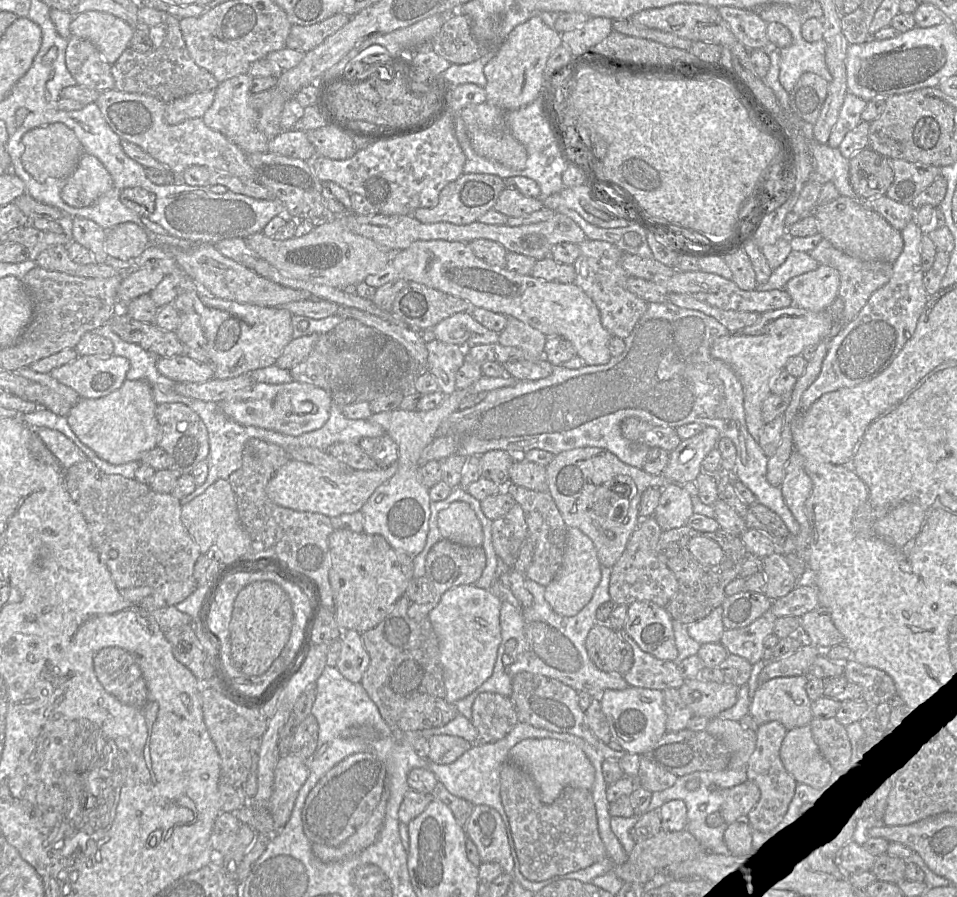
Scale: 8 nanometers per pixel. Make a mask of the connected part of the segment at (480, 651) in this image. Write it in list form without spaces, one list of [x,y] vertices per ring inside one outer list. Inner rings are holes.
[[[460,585],[447,590],[428,619],[438,638],[445,700],[455,704],[480,687],[493,673],[501,643],[502,602],[488,589]]]

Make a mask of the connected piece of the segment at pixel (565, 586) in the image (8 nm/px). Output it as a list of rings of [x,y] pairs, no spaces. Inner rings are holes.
[[[568,527],[562,566],[554,580],[545,588],[546,601],[557,614],[575,616],[591,600],[601,579],[601,567],[592,540],[578,528]]]

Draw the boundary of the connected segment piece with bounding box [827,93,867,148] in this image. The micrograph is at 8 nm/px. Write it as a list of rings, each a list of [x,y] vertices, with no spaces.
[[[846,93],[843,105],[839,111],[837,122],[832,128],[827,145],[838,148],[845,135],[854,129],[862,120],[861,113],[867,102],[851,93]]]

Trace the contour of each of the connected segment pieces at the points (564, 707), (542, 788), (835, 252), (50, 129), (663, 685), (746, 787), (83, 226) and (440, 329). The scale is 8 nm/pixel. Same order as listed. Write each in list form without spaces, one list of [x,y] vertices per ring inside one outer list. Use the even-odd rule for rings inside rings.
[[[530,672],[517,673],[512,681],[512,700],[518,721],[535,728],[552,732],[571,734],[582,738],[593,746],[604,759],[616,759],[625,776],[635,779],[639,775],[640,756],[624,750],[617,752],[599,740],[591,731],[585,717],[585,711],[578,703],[578,692],[564,683],[540,674]]]
[[[552,738],[525,739],[513,746],[508,760],[525,770],[534,780],[544,804],[553,803],[567,787],[591,791],[595,769],[585,753],[576,745]]]
[[[822,238],[820,243],[810,252],[809,255],[820,265],[827,265],[839,272],[840,285],[838,296],[844,302],[842,325],[851,322],[865,306],[871,294],[884,286],[891,278],[893,263],[886,261],[864,261],[851,257],[843,251],[835,248],[828,240]]]
[[[54,123],[31,129],[22,138],[22,165],[37,182],[47,179],[68,178],[85,153],[75,133],[62,123]]]
[[[625,630],[616,631],[633,651],[633,666],[624,675],[629,687],[664,691],[669,688],[679,689],[684,684],[679,662],[657,659],[643,652]]]
[[[749,780],[730,789],[717,788],[716,791],[723,798],[720,814],[728,825],[746,821],[749,812],[760,799],[759,788]]]
[[[72,219],[72,237],[76,242],[88,249],[93,257],[93,264],[104,264],[107,254],[104,250],[105,230],[95,222],[84,219]]]
[[[459,312],[439,322],[427,337],[460,346],[466,352],[477,345],[498,343],[499,333],[477,322],[470,312]]]

